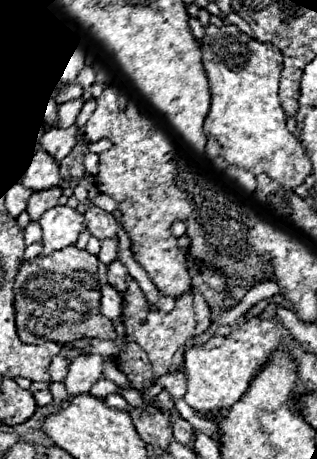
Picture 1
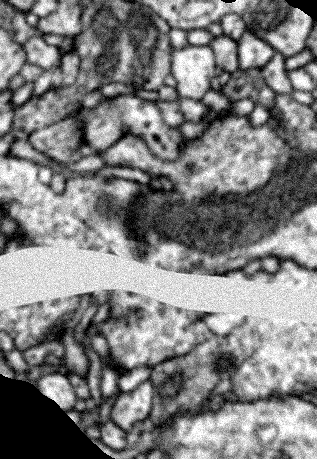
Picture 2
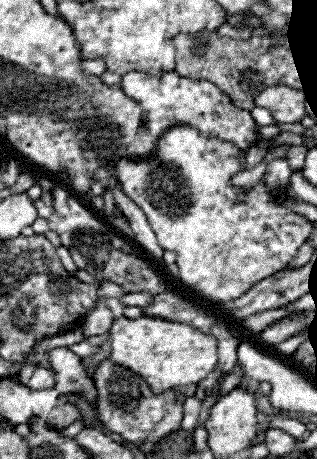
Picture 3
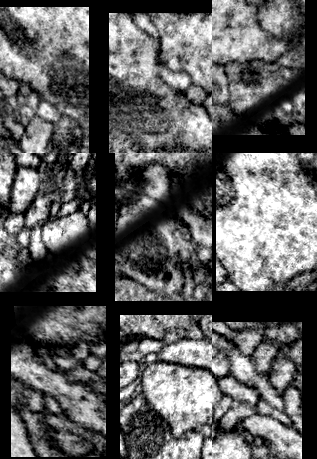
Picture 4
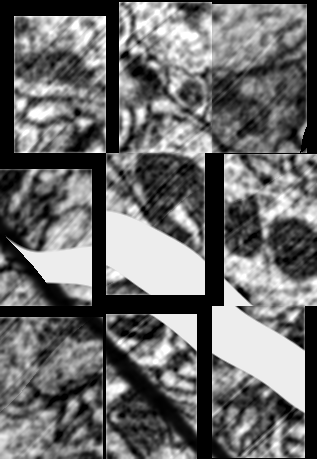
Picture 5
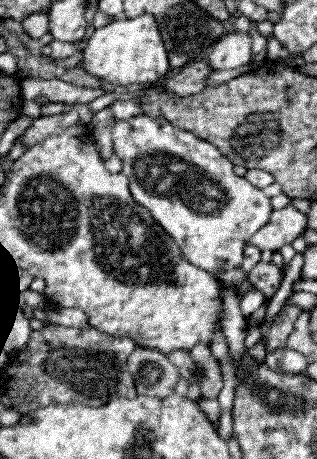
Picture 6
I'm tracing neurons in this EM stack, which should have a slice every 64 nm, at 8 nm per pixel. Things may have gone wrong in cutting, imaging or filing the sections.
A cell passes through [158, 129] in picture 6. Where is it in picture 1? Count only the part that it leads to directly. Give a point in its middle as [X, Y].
[118, 274]

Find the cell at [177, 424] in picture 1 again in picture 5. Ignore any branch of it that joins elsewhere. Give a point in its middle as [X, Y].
[217, 380]

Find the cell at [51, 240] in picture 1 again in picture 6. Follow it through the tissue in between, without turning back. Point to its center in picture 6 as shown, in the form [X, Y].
[285, 223]

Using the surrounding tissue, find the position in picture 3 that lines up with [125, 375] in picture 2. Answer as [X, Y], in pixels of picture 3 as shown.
[261, 128]

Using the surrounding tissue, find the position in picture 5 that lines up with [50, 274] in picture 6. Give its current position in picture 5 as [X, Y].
[296, 195]

